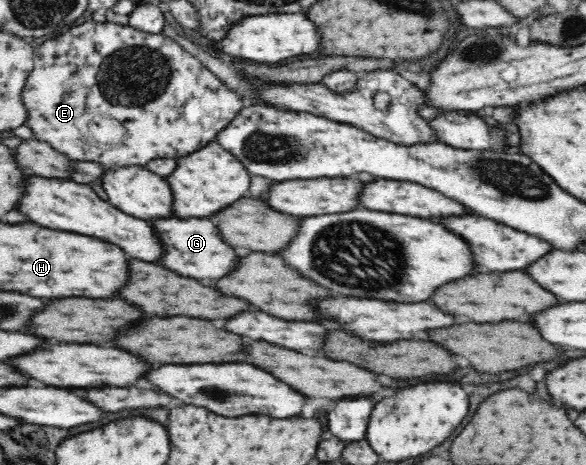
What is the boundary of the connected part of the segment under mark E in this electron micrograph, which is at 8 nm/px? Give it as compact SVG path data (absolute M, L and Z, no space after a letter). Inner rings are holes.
M90 20L69 29L67 32L51 38L35 47L35 65L33 71L30 73L31 79L27 81L25 87L25 95L23 95L23 102L27 108L27 127L31 128L34 137L41 141L47 141L59 152L69 156L72 160L78 161L94 161L97 163L109 163L109 167L115 165L145 165L152 159L161 159L161 157L185 157L189 153L195 153L199 149L203 149L207 143L216 141L217 135L225 129L243 107L245 101L243 97L237 95L235 90L230 89L225 85L225 81L221 81L215 73L203 67L203 63L188 53L175 42L175 40L165 37L163 34L152 34L139 30L139 28L132 28L129 25L121 25L113 22L95 22ZM95 103L103 103L107 111L99 111L99 107L95 107ZM145 151L157 151L151 157L137 157L135 153L145 153Z

